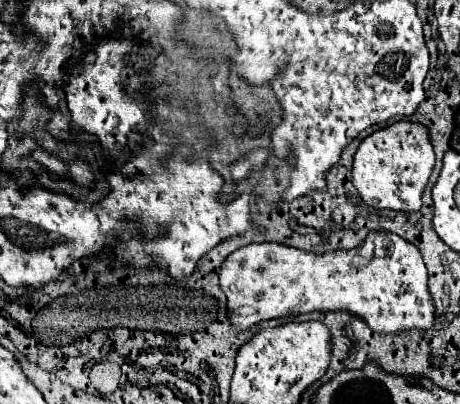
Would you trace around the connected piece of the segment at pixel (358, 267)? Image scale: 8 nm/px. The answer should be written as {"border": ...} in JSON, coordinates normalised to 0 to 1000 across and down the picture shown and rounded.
{"border":[[[859,584],[859,619],[833,644],[789,634],[785,614],[767,619],[711,619],[702,629],[663,624],[641,609],[615,609],[598,599],[537,604],[489,639],[476,663],[476,708],[493,733],[498,802],[511,802],[524,822],[559,807],[576,792],[654,782],[672,772],[737,772],[754,767],[763,782],[789,792],[811,822],[867,827],[880,817],[937,817],[946,797],[946,752],[933,723],[933,678],[915,624],[902,604]]]}

